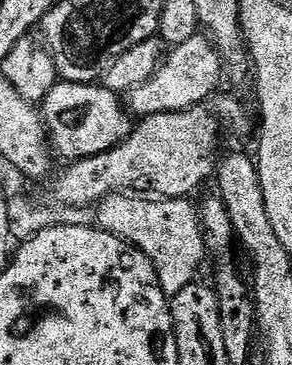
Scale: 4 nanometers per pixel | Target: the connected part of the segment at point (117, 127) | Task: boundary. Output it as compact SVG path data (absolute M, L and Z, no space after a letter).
M58 81L57 85L51 88L51 92L47 92L45 101L40 103L39 109L41 117L45 120L45 133L49 139L52 153L58 159L61 157L69 158L65 160L80 160L107 152L111 148L118 146L132 132L135 125L126 103L122 101L118 94L111 92L104 84Z

